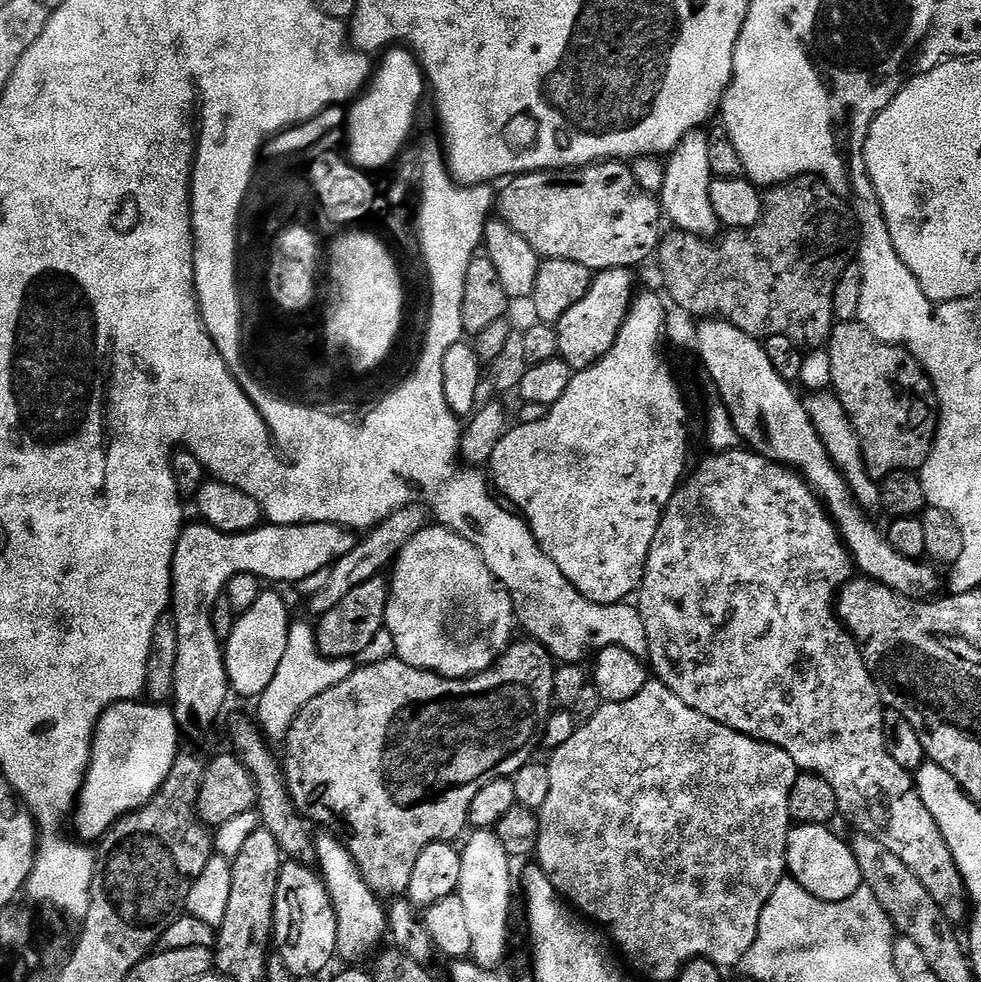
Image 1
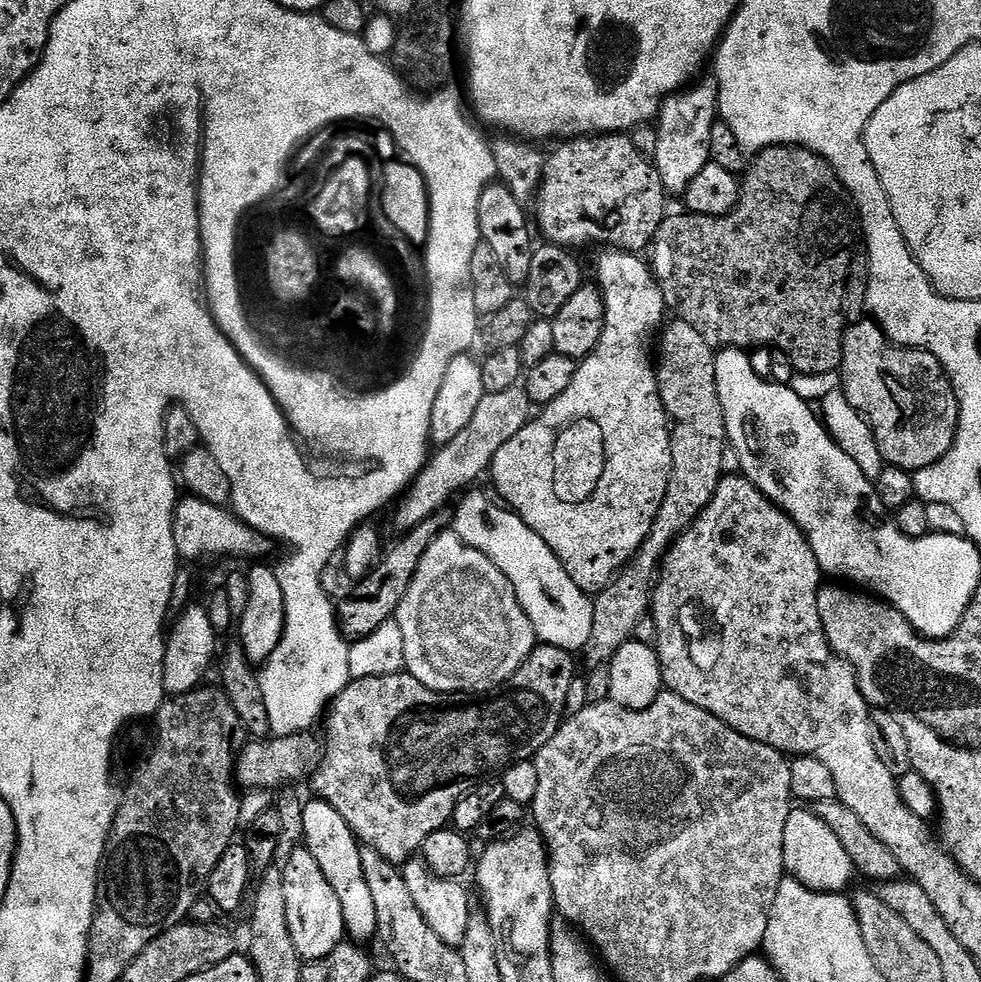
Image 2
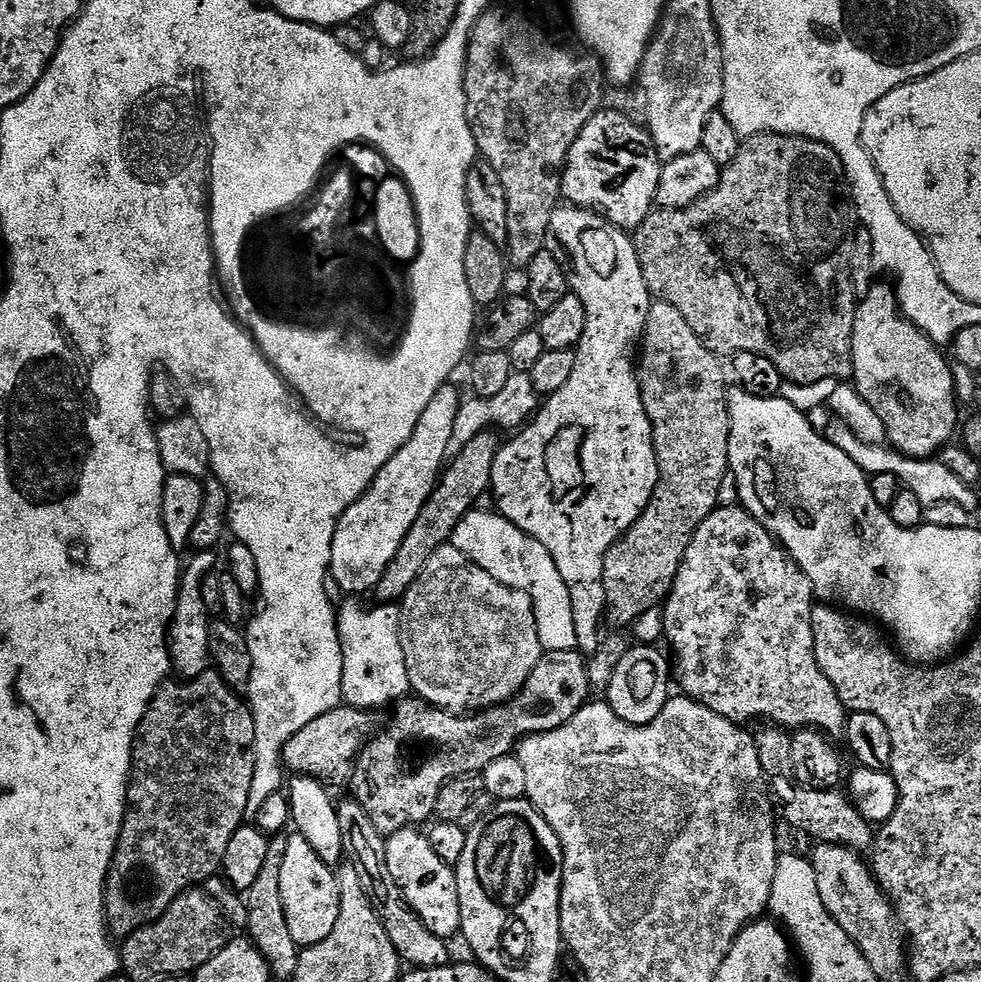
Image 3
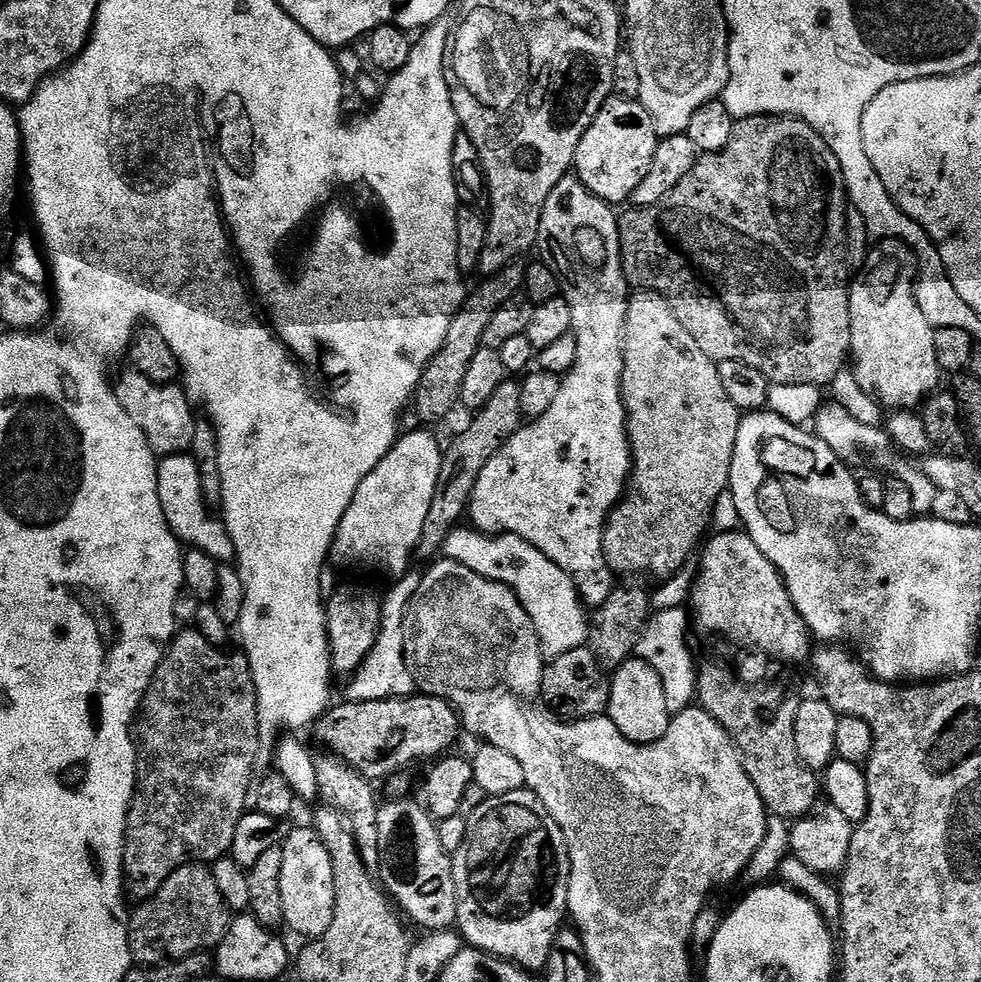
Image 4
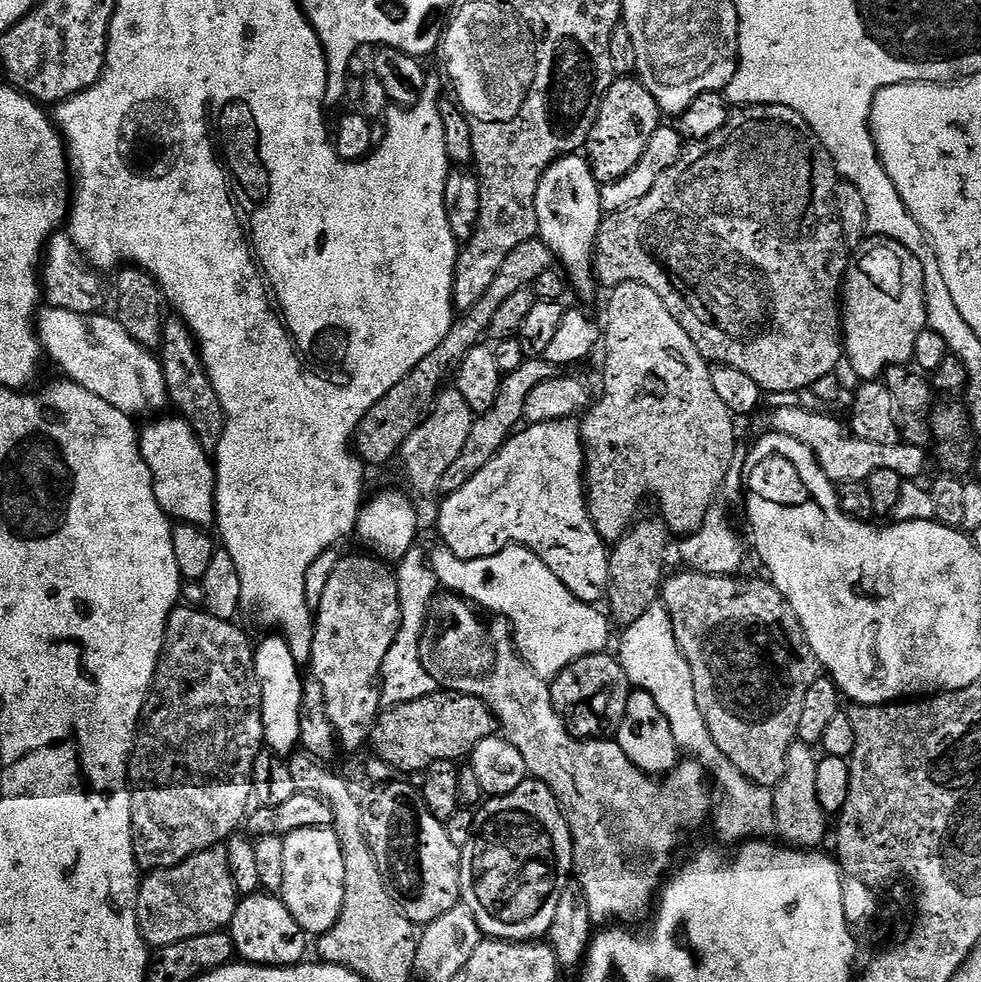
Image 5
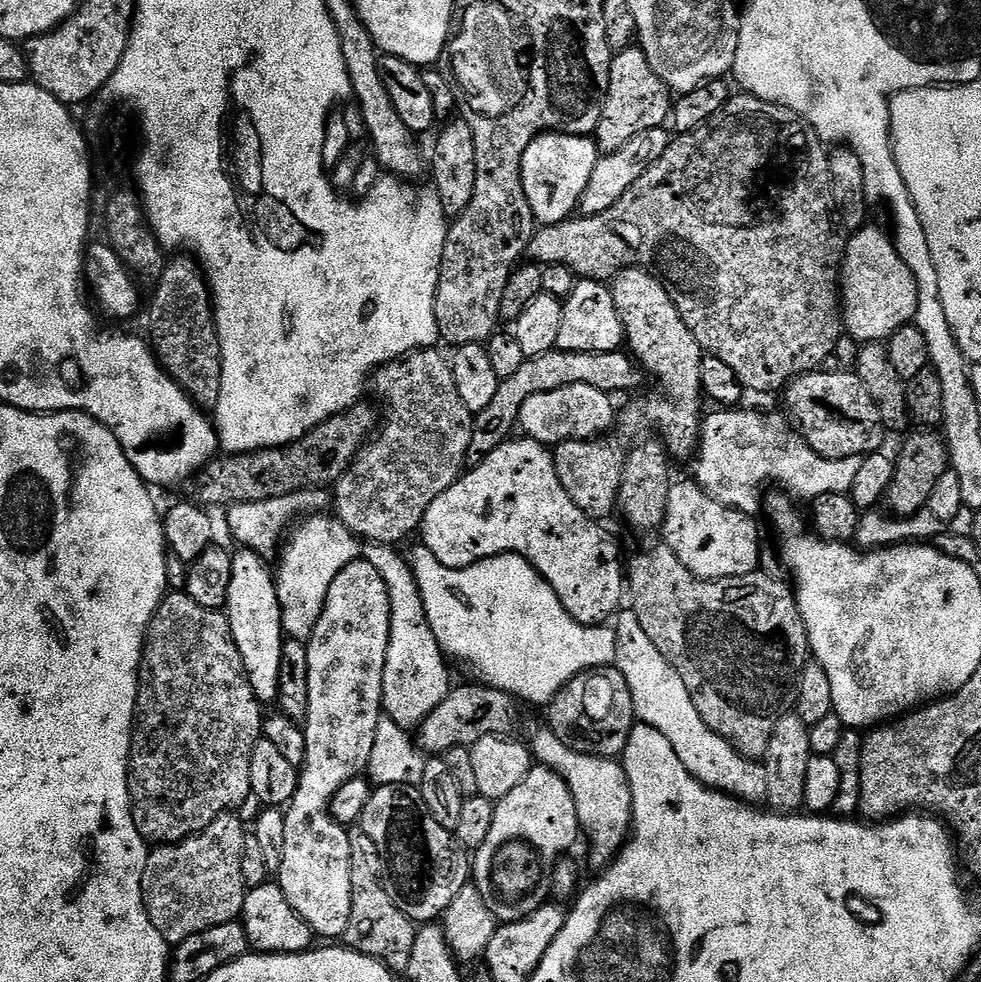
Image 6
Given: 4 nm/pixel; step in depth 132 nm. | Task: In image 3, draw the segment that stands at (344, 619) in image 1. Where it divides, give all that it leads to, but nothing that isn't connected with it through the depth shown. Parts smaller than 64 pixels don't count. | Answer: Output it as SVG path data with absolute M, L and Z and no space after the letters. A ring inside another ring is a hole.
M489 430L472 438L462 454L451 457L443 469L436 489L430 494L426 506L422 506L422 514L414 518L414 526L410 526L410 534L402 538L402 546L398 546L398 554L394 554L394 562L382 574L382 582L374 589L375 599L380 602L400 602L414 586L418 574L426 570L426 562L434 558L436 551L443 544L451 541L454 530L466 514L477 507L476 504L485 495L489 495L494 474L494 458L500 452L502 440L496 437L495 431Z

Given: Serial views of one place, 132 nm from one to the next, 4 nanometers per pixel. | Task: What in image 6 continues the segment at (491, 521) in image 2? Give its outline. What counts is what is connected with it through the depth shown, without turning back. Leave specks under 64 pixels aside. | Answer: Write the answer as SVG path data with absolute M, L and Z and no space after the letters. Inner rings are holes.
M417 546L410 555L410 563L412 572L416 575L418 582L418 590L422 594L422 606L426 610L426 618L430 624L430 630L434 632L434 638L438 642L438 646L444 651L445 657L451 658L453 661L461 660L464 664L472 667L472 672L477 681L487 684L490 688L497 688L503 692L509 692L517 701L525 700L528 704L541 704L547 706L551 704L552 699L561 692L566 686L566 682L570 682L578 674L589 672L591 668L606 668L616 663L616 629L612 626L593 626L591 624L579 624L576 619L562 606L562 602L558 602L558 594L554 594L554 590L550 586L550 582L546 582L546 578L542 578L542 574L531 564L526 558L522 558L516 552L507 552L501 556L491 556L485 560L479 560L476 564L471 564L468 568L447 568L442 566L442 562L438 562L438 558L434 558L434 554L430 554L430 550L423 546Z

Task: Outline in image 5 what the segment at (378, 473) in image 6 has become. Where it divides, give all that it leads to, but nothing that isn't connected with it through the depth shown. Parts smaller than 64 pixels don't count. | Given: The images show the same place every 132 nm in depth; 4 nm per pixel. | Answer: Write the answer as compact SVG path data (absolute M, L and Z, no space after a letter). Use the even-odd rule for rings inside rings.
M454 386L445 387L437 396L432 412L420 423L418 430L406 438L398 453L399 463L404 463L408 480L418 491L428 492L439 485L442 474L446 474L446 470L454 463L454 458L462 454L466 438L470 438L473 419L472 407Z

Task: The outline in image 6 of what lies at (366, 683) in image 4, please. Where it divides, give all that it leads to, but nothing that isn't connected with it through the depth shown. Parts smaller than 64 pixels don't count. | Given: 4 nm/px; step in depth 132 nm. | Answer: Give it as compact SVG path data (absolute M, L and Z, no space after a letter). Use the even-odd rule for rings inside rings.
M365 543L362 556L370 562L370 566L374 566L374 570L382 574L390 596L390 644L386 650L386 666L382 674L382 712L398 722L398 726L416 730L430 714L430 710L434 710L434 706L438 706L438 702L442 702L449 694L449 661L438 646L434 632L430 630L411 563L405 557L403 560L396 551L391 544Z

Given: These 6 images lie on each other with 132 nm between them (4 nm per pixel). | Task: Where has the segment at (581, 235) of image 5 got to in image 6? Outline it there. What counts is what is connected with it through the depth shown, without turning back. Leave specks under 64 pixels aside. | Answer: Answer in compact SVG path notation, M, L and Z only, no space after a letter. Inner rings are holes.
M546 132L536 136L526 154L522 154L520 177L530 210L541 225L561 224L579 209L586 182L594 172L598 159L595 139L586 136L566 136L563 132Z

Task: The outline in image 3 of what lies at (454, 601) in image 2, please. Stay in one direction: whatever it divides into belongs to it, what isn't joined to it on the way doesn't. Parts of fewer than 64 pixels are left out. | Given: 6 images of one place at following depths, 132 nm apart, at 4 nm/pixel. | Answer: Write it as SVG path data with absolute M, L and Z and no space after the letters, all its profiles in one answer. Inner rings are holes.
M451 542L443 544L434 554L434 558L430 558L430 562L426 562L426 570L422 570L422 574L418 574L414 586L410 586L410 590L404 596L400 608L400 637L402 638L402 650L406 654L406 670L412 683L411 691L419 699L457 714L464 714L469 710L495 708L497 704L505 704L507 700L512 699L514 690L519 689L522 683L520 663L524 660L524 652L539 653L541 651L536 615L532 609L531 598L525 592L506 587L502 582L498 582L498 578L490 578L490 574L486 574L486 570L482 570L482 566L472 564L470 558L466 558L466 554L462 554L462 550L455 548Z

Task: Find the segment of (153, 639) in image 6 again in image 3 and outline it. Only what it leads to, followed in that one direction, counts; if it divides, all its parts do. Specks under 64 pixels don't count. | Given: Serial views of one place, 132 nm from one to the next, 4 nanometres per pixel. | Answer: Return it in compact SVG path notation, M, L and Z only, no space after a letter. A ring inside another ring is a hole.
M207 670L200 677L193 680L165 682L154 694L146 714L136 731L136 742L132 745L132 774L128 786L128 802L124 813L124 825L118 838L118 846L114 850L112 865L108 871L108 881L104 887L104 915L108 917L111 935L116 938L127 938L140 928L152 924L183 892L193 886L204 886L212 875L219 873L224 867L226 846L230 846L230 838L245 823L246 802L250 802L250 782L254 778L254 718L252 710L242 699L241 693L230 687L215 670Z

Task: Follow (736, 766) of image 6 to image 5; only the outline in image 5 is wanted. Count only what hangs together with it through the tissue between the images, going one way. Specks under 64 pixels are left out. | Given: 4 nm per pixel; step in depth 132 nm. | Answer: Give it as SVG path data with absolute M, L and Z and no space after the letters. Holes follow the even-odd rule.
M663 603L652 604L650 610L646 610L646 614L638 618L638 622L627 625L621 632L624 633L620 636L618 659L624 673L628 675L629 685L654 698L666 722L670 722L670 731L674 734L677 749L684 751L685 748L688 751L685 753L699 760L710 773L715 787L716 784L720 787L719 804L714 812L717 834L731 846L771 837L768 835L776 832L773 789L763 788L746 778L742 770L734 767L730 758L726 758L726 754L722 754L722 750L718 750L718 746L710 738L702 710L698 710L698 702L694 698L694 674L690 674L690 662L682 654L674 638L672 616L664 609Z

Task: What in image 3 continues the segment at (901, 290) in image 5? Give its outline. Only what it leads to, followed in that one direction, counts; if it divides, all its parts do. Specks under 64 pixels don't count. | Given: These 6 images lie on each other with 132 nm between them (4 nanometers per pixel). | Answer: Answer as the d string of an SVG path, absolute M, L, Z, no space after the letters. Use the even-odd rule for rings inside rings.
M891 283L876 284L865 296L863 293L854 318L851 383L882 418L887 443L904 456L924 461L935 457L958 432L956 380L948 365L949 357L940 353L940 346L901 314ZM920 415L924 415L924 437L916 448L915 438L900 436L900 431L907 420Z

